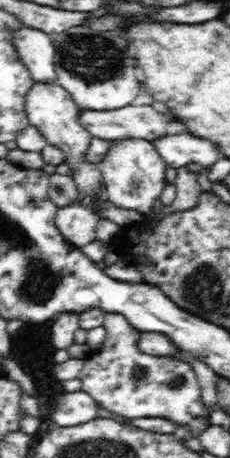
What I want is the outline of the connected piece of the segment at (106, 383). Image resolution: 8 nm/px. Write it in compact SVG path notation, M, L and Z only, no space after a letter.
M106 312L103 344L84 360L79 379L81 390L89 394L101 407L130 418L166 418L182 430L190 430L195 437L210 426L208 417L213 410L206 408L200 397L200 386L192 365L166 355L146 354L138 347L138 334L118 312Z

